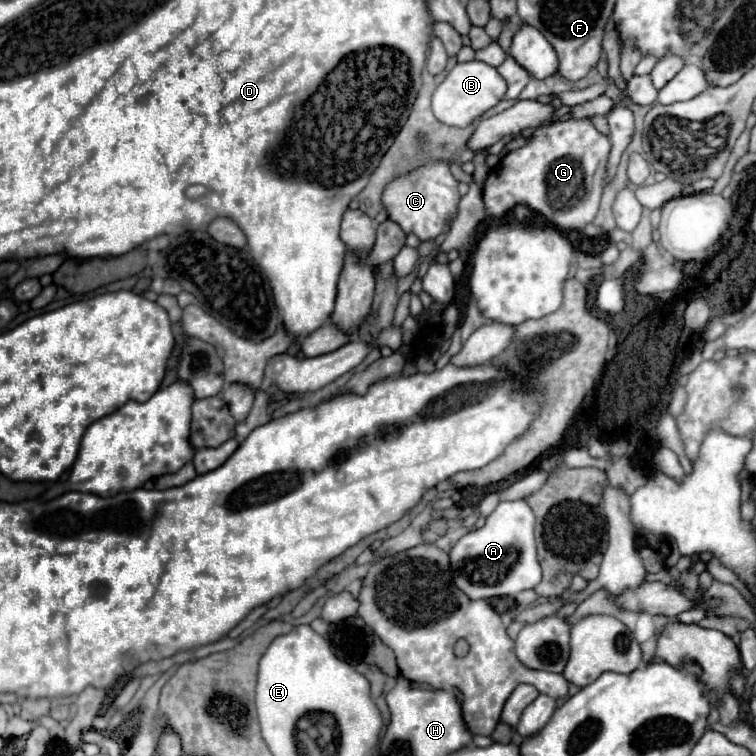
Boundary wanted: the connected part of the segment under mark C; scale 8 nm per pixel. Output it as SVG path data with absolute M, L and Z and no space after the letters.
M428 162L426 166L414 170L408 176L400 176L398 180L390 182L382 196L384 208L388 210L390 220L402 226L402 230L414 232L422 242L434 240L448 218L454 218L458 212L458 182L454 180L450 166L446 162Z

